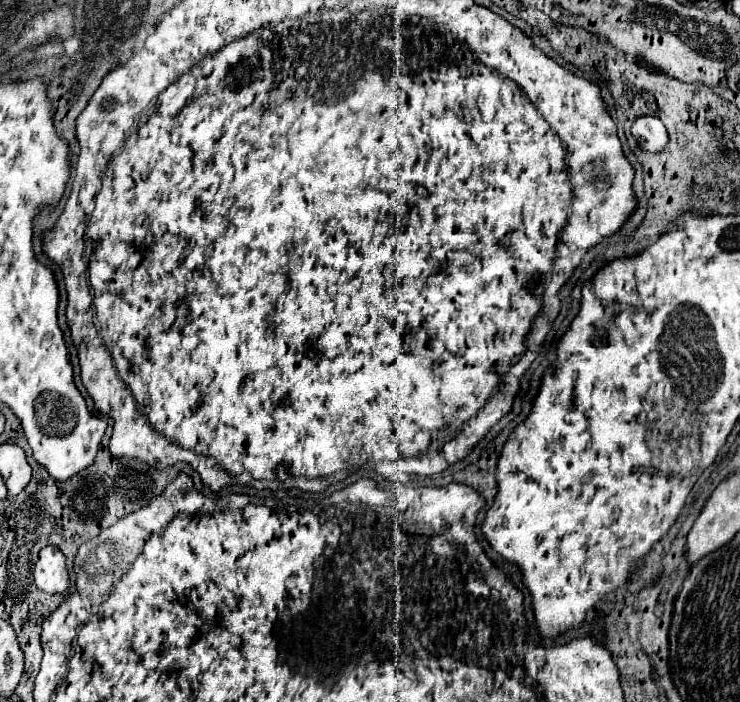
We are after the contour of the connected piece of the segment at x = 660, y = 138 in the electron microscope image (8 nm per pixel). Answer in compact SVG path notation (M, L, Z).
M654 115L638 117L632 125L632 135L636 135L640 149L650 151L650 153L664 151L666 143L668 143L668 131L666 131L664 123Z

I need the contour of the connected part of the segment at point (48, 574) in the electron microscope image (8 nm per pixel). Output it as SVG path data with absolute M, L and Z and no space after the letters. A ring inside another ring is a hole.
M46 545L40 551L40 559L34 567L36 585L46 593L64 593L70 585L70 573L66 569L66 555L54 547Z

